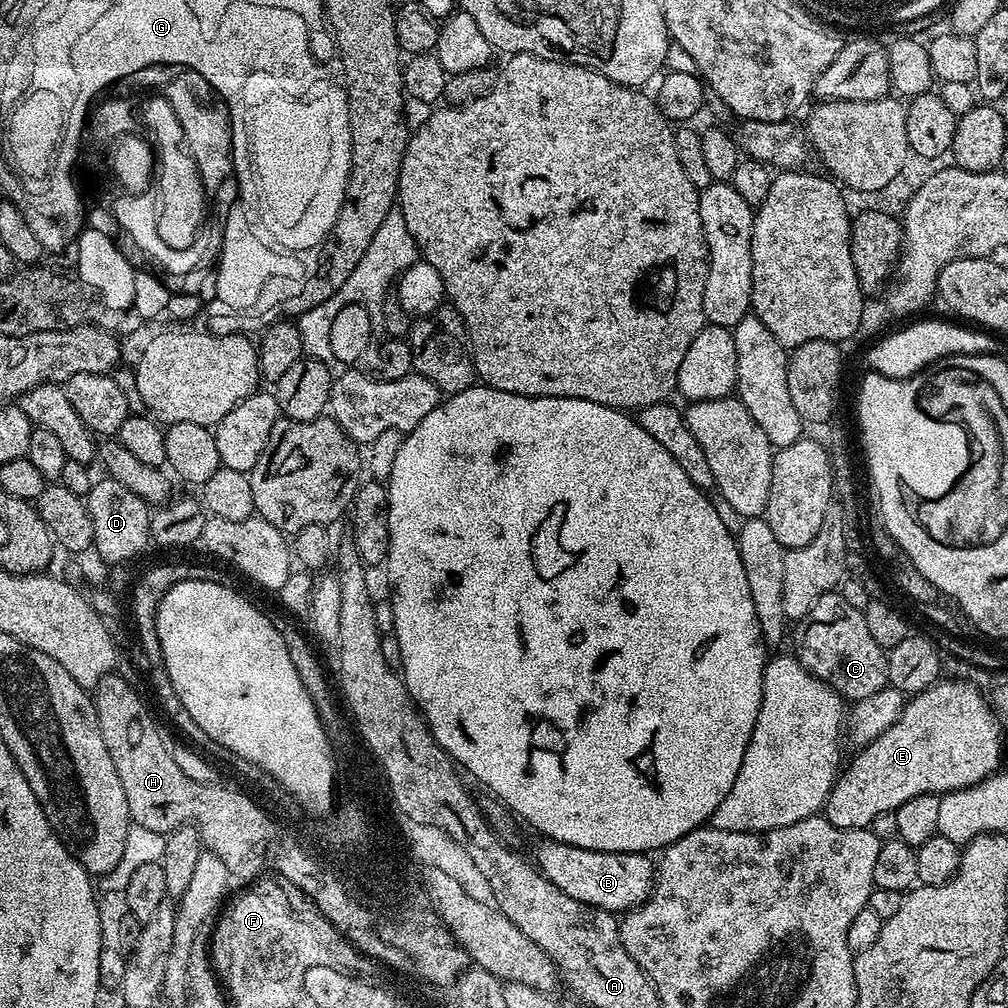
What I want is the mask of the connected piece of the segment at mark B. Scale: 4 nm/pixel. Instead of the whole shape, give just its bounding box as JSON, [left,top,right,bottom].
[536,838,654,914]

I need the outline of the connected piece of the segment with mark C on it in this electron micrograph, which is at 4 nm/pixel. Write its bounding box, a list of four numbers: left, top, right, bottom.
[794,591,888,702]

